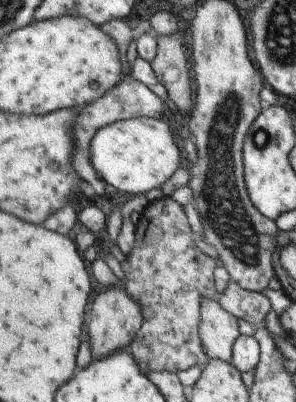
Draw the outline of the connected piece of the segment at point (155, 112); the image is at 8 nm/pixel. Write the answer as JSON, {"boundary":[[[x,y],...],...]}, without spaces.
{"boundary":[[[129,72],[107,95],[104,95],[104,100],[97,100],[82,107],[76,122],[74,122],[76,152],[74,152],[74,158],[72,158],[72,166],[80,174],[80,178],[88,182],[96,190],[96,196],[106,196],[108,193],[105,190],[108,184],[99,176],[98,171],[91,163],[89,154],[92,135],[95,135],[101,128],[110,126],[114,122],[122,122],[122,120],[134,120],[135,118],[157,118],[160,120],[164,106],[164,102],[146,84],[138,82]]]}

